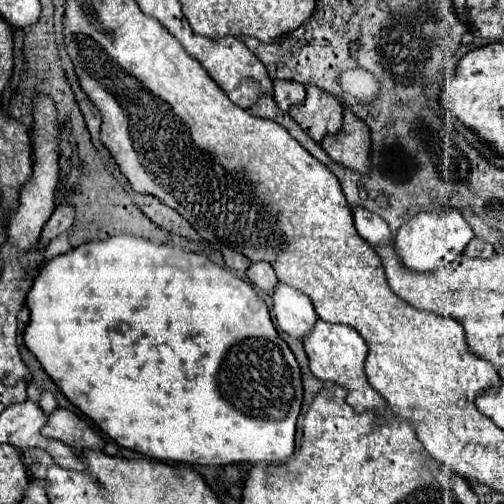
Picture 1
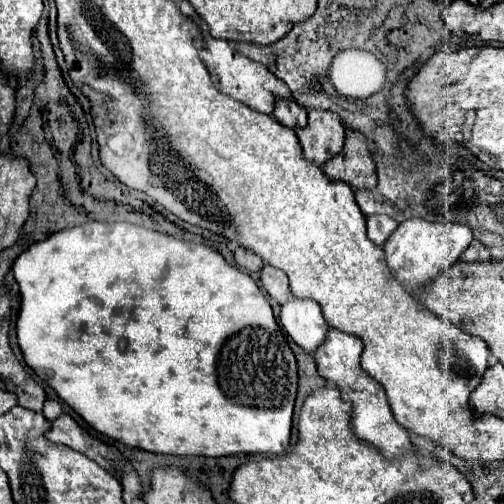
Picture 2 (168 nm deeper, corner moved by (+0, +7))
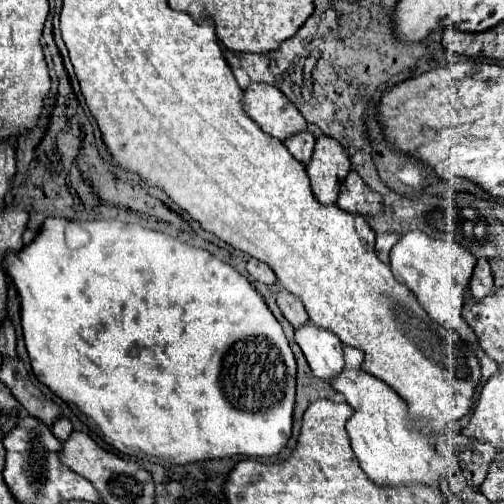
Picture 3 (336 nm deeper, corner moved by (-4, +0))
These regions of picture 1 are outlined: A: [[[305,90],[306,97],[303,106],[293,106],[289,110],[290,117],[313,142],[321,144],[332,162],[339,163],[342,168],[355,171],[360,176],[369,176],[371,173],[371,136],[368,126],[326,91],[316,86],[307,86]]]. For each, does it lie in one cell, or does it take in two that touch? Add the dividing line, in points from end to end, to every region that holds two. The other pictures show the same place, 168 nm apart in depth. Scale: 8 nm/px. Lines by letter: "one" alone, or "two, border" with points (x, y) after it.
A: two, border (345, 108), (342, 112), (339, 130), (335, 134), (327, 135), (321, 143)

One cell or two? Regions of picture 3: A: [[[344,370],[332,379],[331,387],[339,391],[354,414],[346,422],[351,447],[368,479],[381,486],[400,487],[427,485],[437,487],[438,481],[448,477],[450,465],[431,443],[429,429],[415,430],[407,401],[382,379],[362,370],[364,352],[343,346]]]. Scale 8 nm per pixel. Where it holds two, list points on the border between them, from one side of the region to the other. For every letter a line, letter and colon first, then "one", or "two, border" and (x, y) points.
A: one

